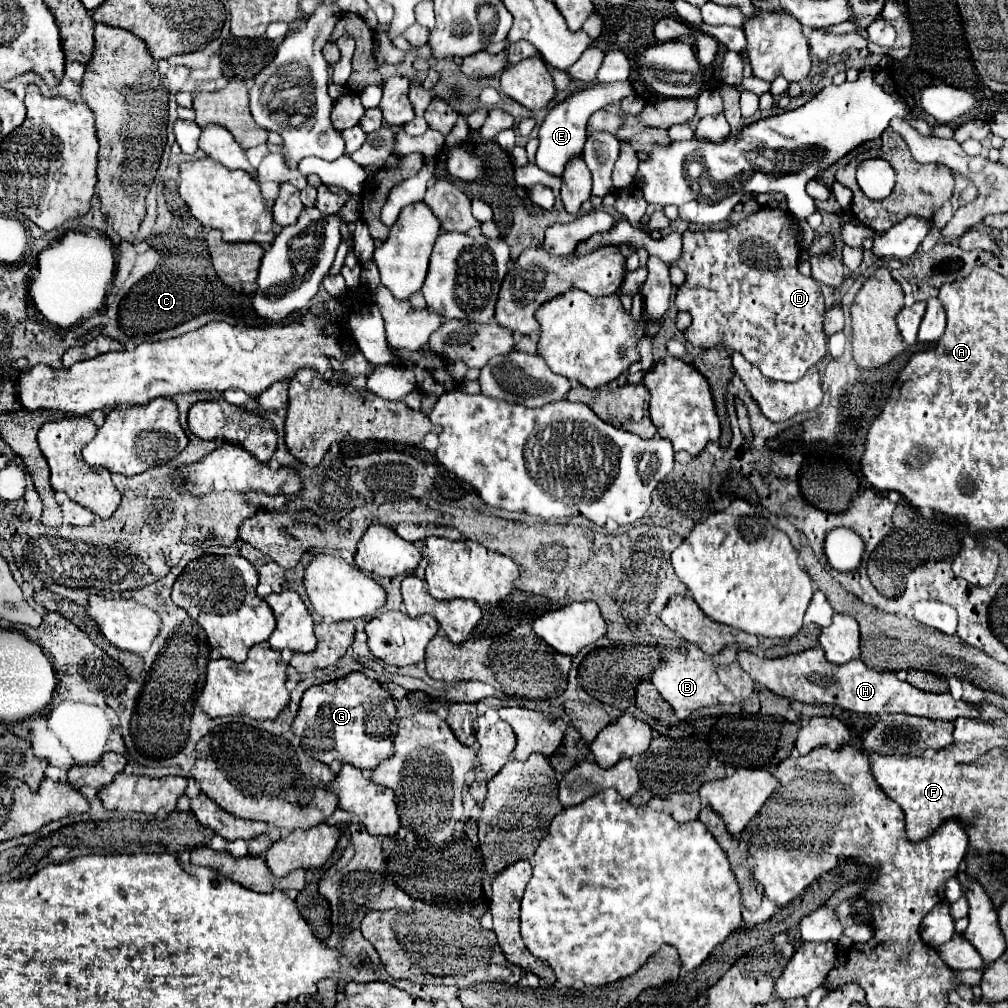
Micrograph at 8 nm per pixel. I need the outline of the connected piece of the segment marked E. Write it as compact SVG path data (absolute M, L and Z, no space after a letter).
M624 82L624 84L598 84L598 86L590 88L590 90L574 92L564 102L556 104L548 112L544 124L540 126L540 132L538 132L538 140L540 140L538 152L536 152L536 164L538 164L538 168L544 170L544 172L548 172L548 174L552 174L552 176L562 176L566 164L572 158L576 158L576 156L582 154L582 148L584 148L584 142L586 142L586 124L588 124L588 118L596 110L600 110L600 108L612 104L612 102L624 100L630 94L632 94L630 82Z

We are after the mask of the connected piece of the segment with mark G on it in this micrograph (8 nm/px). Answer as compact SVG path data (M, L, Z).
M352 672L340 680L308 688L292 722L292 732L300 738L302 748L324 764L338 760L360 770L374 770L394 750L392 740L398 732L394 700L376 680L366 678L362 672Z

